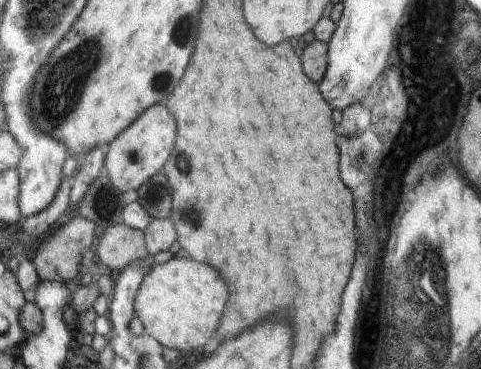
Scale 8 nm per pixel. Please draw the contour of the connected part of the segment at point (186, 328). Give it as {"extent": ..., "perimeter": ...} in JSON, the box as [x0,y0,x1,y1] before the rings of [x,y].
{"extent":[135,257,228,351],"perimeter":[[[173,257],[167,263],[155,264],[148,274],[143,275],[139,293],[135,297],[135,316],[141,321],[145,333],[160,340],[164,347],[192,351],[204,347],[206,341],[214,335],[226,301],[228,301],[228,287],[214,267],[198,263],[194,259]]]}

